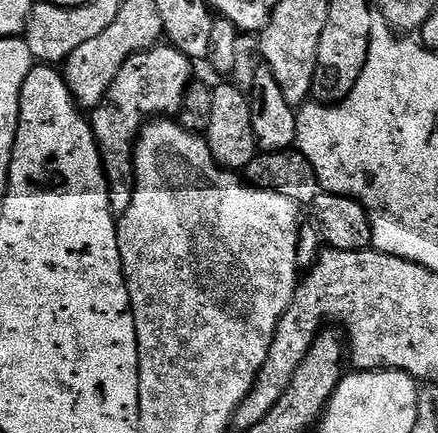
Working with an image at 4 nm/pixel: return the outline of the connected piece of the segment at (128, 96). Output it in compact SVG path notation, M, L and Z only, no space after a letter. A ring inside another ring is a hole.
M171 44L152 46L125 61L123 68L119 68L119 76L115 76L101 103L92 110L93 135L105 169L109 203L114 215L123 215L127 208L131 208L137 183L133 155L145 123L154 116L177 116L180 113L184 94L195 78L193 66L194 63L188 56Z

